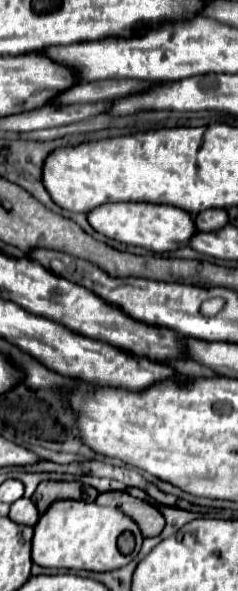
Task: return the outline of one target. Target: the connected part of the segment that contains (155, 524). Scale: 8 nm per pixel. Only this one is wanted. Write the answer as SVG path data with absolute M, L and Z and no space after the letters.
M120 490L104 492L96 498L96 504L114 506L114 508L122 510L140 526L144 536L158 536L166 526L162 512L154 504L140 500L140 498L134 498L128 492L120 492Z

